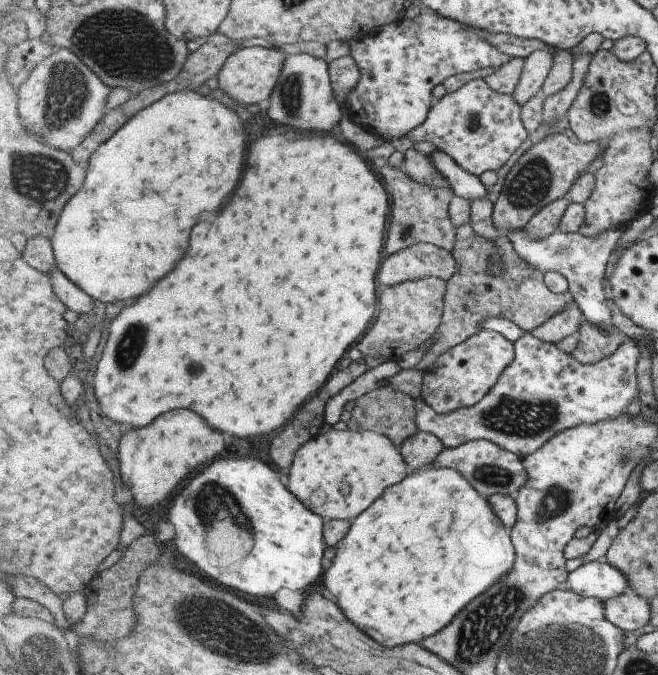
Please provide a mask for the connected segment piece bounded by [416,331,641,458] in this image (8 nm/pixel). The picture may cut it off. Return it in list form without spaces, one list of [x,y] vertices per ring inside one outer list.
[[[529,331],[515,344],[515,360],[477,404],[439,414],[426,400],[417,399],[419,431],[435,434],[447,448],[485,439],[525,458],[566,428],[627,415],[631,400],[640,398],[637,367],[641,349],[634,340],[625,340],[613,354],[590,365],[584,365],[572,353],[562,352],[555,344],[546,343]]]

